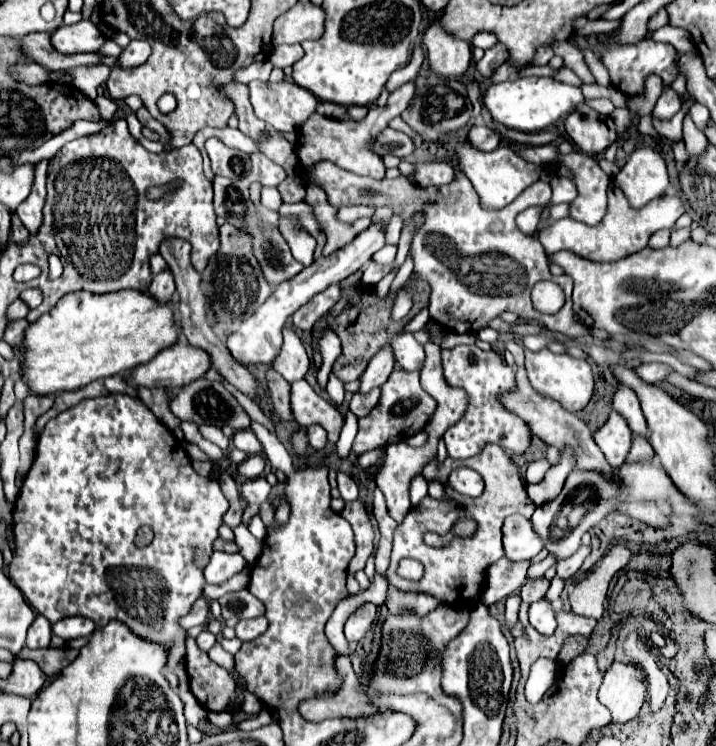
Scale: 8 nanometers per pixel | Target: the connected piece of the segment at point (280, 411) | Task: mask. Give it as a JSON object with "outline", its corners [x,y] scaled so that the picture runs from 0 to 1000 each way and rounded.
{"outline":[[[373,495],[370,508],[373,508],[373,521],[376,521],[381,554],[387,554],[392,562],[406,564],[409,559],[404,551],[404,513],[381,495]]]}

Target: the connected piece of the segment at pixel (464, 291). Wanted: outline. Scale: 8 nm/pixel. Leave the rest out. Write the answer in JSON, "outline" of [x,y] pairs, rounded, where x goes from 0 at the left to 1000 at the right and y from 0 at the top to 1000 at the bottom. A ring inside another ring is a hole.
{"outline":[[[446,216],[437,227],[423,229],[423,245],[448,248],[457,261],[457,269],[468,277],[487,275],[487,259],[504,259],[507,251],[521,251],[529,261],[543,264],[543,272],[552,272],[552,286],[560,288],[563,304],[580,288],[591,291],[591,299],[577,310],[577,323],[571,334],[571,345],[580,353],[577,374],[554,393],[552,409],[546,414],[546,428],[563,428],[577,412],[580,379],[591,374],[602,382],[602,409],[599,422],[608,433],[619,436],[633,446],[658,446],[666,449],[669,441],[680,436],[680,430],[691,428],[703,417],[716,417],[725,428],[753,430],[756,436],[797,449],[811,452],[820,449],[823,441],[811,433],[811,428],[797,414],[797,387],[800,377],[795,369],[772,371],[767,366],[764,339],[756,334],[756,326],[744,315],[733,315],[722,307],[719,291],[739,277],[767,277],[770,272],[770,248],[750,243],[722,269],[715,269],[703,280],[675,280],[669,275],[669,264],[658,248],[658,243],[635,227],[635,240],[624,248],[602,248],[588,253],[568,243],[568,237],[554,240],[515,240],[501,237],[490,229],[482,229],[459,216]],[[767,374],[775,377],[789,390],[789,409],[772,420],[761,422],[744,414],[742,387],[750,377]]]}

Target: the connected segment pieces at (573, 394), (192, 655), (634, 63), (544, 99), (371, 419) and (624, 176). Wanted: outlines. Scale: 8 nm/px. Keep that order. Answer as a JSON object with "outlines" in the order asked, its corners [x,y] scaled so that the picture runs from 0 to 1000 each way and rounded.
{"outlines":[[[[733,468],[733,495],[736,495],[736,505],[744,516],[744,521],[750,521],[750,527],[784,540],[786,548],[792,548],[797,554],[811,551],[828,529],[828,497],[820,484],[800,481],[795,476],[775,476],[767,468],[758,468],[750,473]]],[[[270,854],[258,859],[260,899],[265,924],[275,940],[292,953],[314,953],[328,932],[328,918],[320,902],[297,889],[286,873],[281,873]]],[[[898,52],[892,60],[862,60],[862,63],[851,66],[851,71],[842,74],[842,84],[851,95],[853,114],[876,130],[892,127],[901,119],[901,106],[906,101],[920,101],[926,106],[926,111],[943,109],[948,101],[943,79],[946,79],[946,66],[940,60],[918,58],[912,52]]],[[[725,103],[703,111],[686,111],[677,127],[672,127],[672,135],[691,165],[722,176],[753,176],[775,165],[781,157],[795,154],[803,141],[817,133],[809,117],[772,109],[770,103]]],[[[552,495],[546,500],[546,505],[541,508],[541,513],[532,519],[532,524],[535,527],[532,527],[527,546],[513,559],[499,562],[501,578],[499,578],[499,586],[490,599],[490,605],[499,610],[513,607],[527,599],[538,599],[541,594],[563,591],[563,588],[585,580],[610,548],[610,538],[585,513],[585,497],[566,500],[563,495]]],[[[892,197],[878,210],[856,245],[873,259],[881,277],[895,280],[906,269],[932,261],[934,237],[929,216],[909,197]]]]}

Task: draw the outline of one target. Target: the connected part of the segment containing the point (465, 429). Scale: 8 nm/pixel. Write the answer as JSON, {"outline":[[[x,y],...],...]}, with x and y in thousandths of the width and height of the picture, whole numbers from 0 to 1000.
{"outline":[[[638,462],[635,468],[619,468],[619,495],[622,511],[630,519],[644,519],[652,527],[652,548],[647,559],[624,575],[619,583],[624,610],[630,615],[655,615],[672,607],[677,597],[691,594],[708,605],[730,610],[742,599],[742,575],[711,548],[703,548],[697,532],[722,519],[719,495],[705,487],[705,481],[691,471],[675,471],[666,462]]]}

